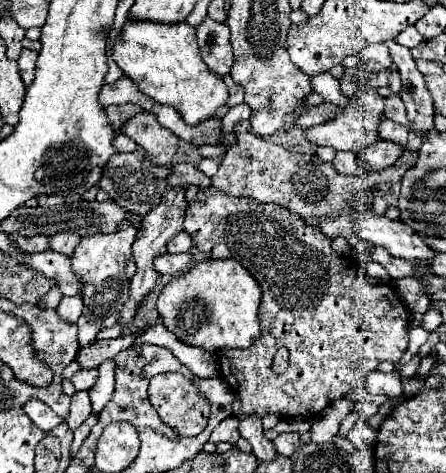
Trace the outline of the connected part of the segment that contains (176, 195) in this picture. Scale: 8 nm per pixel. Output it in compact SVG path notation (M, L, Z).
M167 186L165 192L163 192L163 200L161 200L161 204L155 206L155 208L143 218L143 224L141 224L143 230L137 234L137 238L135 238L135 242L133 242L133 258L135 258L135 262L137 262L137 272L135 272L135 276L131 278L129 300L127 300L125 306L121 308L117 324L115 324L113 328L105 328L105 330L101 330L101 332L97 334L97 338L95 338L95 342L105 340L105 338L117 338L117 336L121 336L123 328L133 320L133 314L137 312L137 306L139 306L139 302L143 300L143 296L149 294L151 288L155 286L159 274L157 274L155 268L153 268L153 260L155 260L157 256L165 254L165 252L167 252L165 246L169 244L169 240L173 240L173 236L177 236L177 234L183 230L183 220L185 220L185 210L187 210L185 190L187 190L185 186Z

